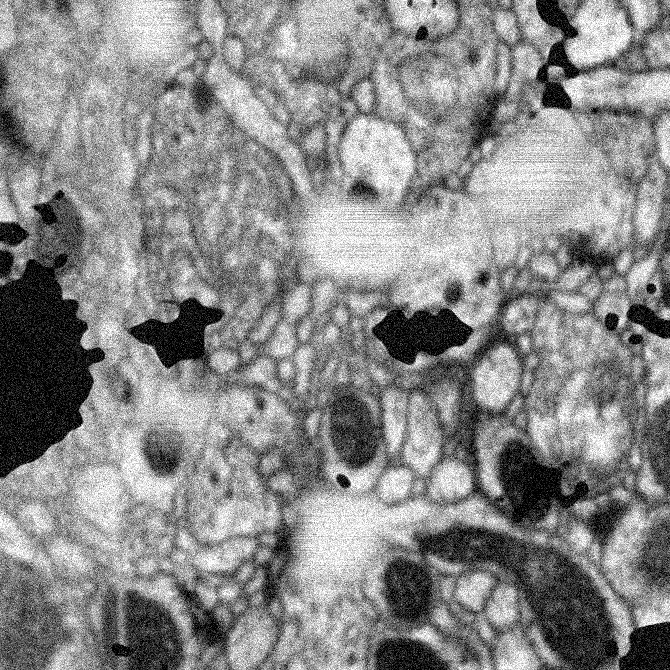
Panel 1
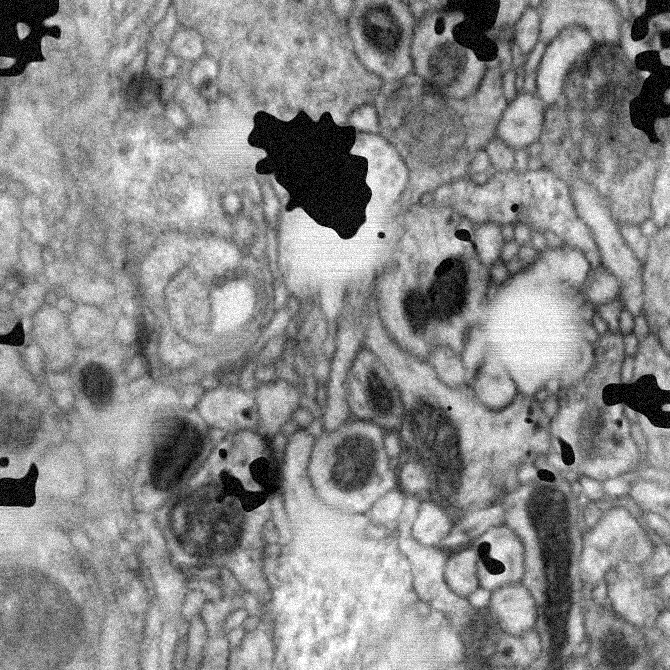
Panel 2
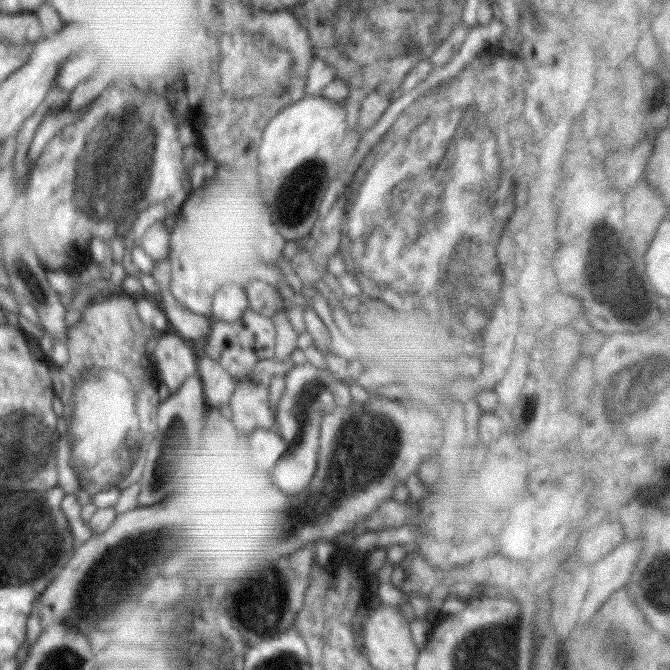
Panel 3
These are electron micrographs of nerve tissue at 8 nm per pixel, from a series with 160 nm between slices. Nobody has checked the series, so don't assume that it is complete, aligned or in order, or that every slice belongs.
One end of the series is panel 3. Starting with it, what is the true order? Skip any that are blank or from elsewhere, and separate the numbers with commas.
3, 1, 2

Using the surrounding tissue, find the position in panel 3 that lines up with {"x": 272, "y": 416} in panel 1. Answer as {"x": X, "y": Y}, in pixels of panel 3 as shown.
{"x": 391, "y": 422}

